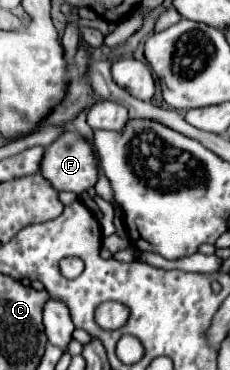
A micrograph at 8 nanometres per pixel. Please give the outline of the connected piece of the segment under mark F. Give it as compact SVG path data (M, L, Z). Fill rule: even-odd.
M66 130L56 142L52 142L40 162L40 174L58 190L84 192L98 180L96 162L90 144L76 134Z

